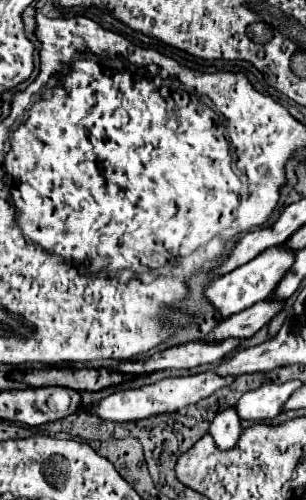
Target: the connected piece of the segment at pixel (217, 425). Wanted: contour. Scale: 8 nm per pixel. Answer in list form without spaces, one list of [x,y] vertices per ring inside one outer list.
[[[235,406],[221,410],[211,422],[211,434],[213,434],[213,438],[221,450],[233,448],[237,444],[241,432],[243,432],[241,418],[239,418]]]

